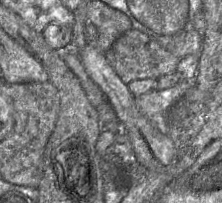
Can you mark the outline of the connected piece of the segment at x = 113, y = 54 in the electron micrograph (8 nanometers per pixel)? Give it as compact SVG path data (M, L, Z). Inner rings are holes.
M131 29L121 35L104 55L115 73L126 85L133 80L158 80L163 75L174 73L180 60L157 40L137 29Z

